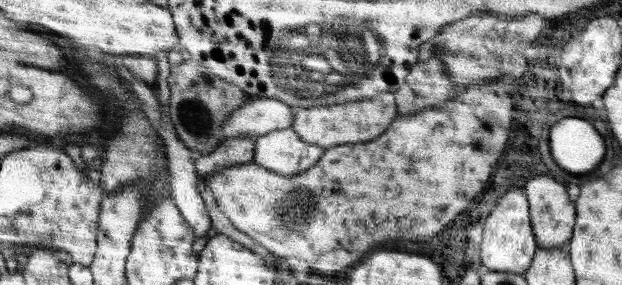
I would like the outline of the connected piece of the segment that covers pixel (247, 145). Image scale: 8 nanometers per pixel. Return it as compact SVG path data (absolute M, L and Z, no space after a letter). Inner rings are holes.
M233 136L231 140L225 140L211 154L196 156L194 167L196 173L206 180L211 173L222 171L225 167L250 163L255 151L255 137Z

